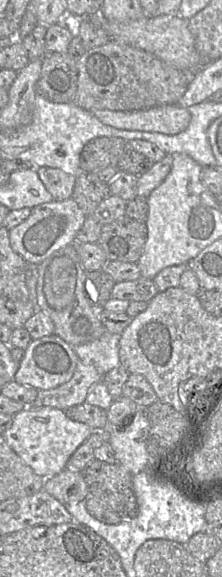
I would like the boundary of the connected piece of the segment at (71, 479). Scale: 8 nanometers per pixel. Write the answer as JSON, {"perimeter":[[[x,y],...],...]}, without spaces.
{"perimeter":[[[67,468],[55,476],[45,479],[43,490],[62,504],[85,502],[89,496],[82,472]]]}

